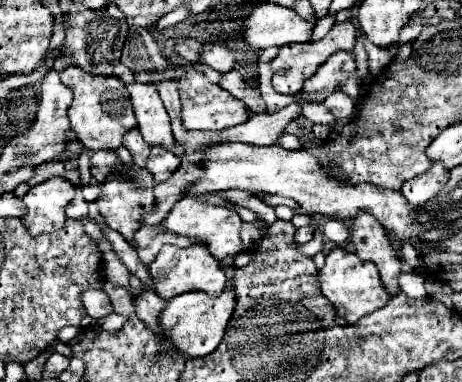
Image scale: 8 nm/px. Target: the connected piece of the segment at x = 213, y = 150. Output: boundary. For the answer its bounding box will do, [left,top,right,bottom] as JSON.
[184,143,424,245]

